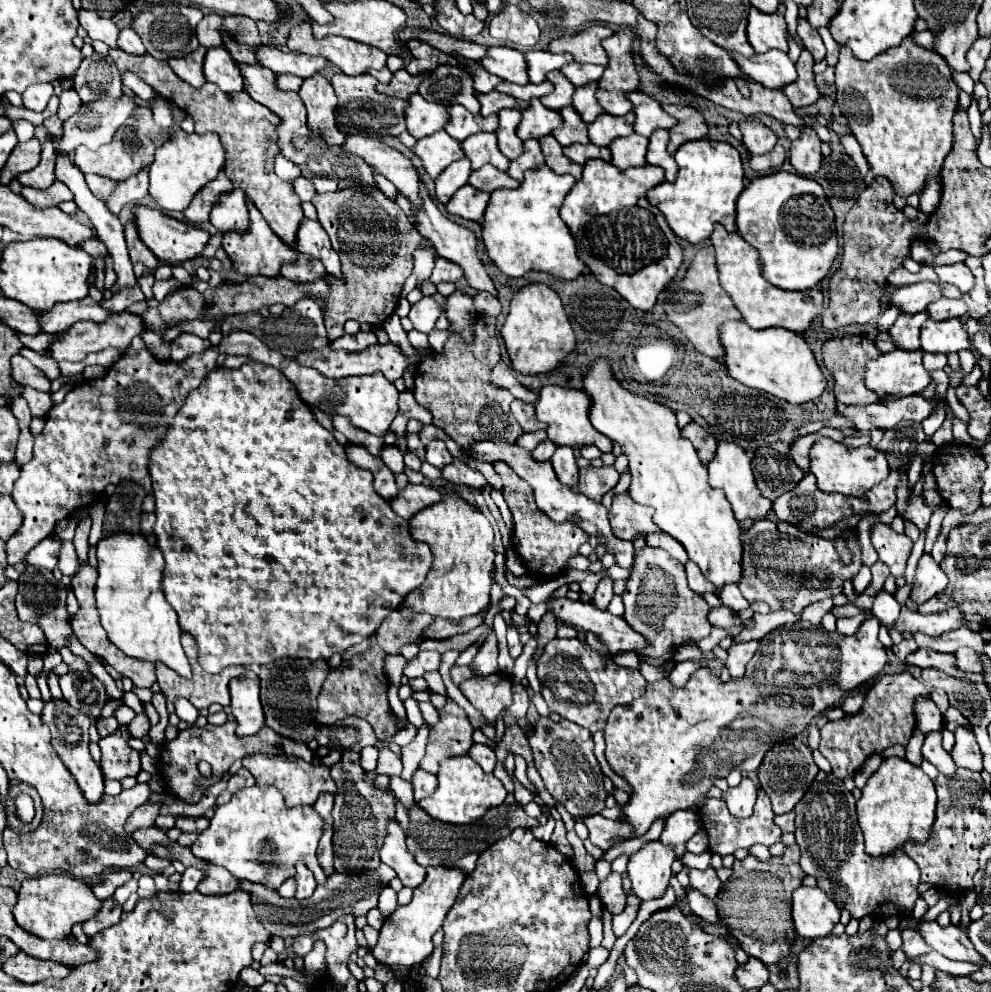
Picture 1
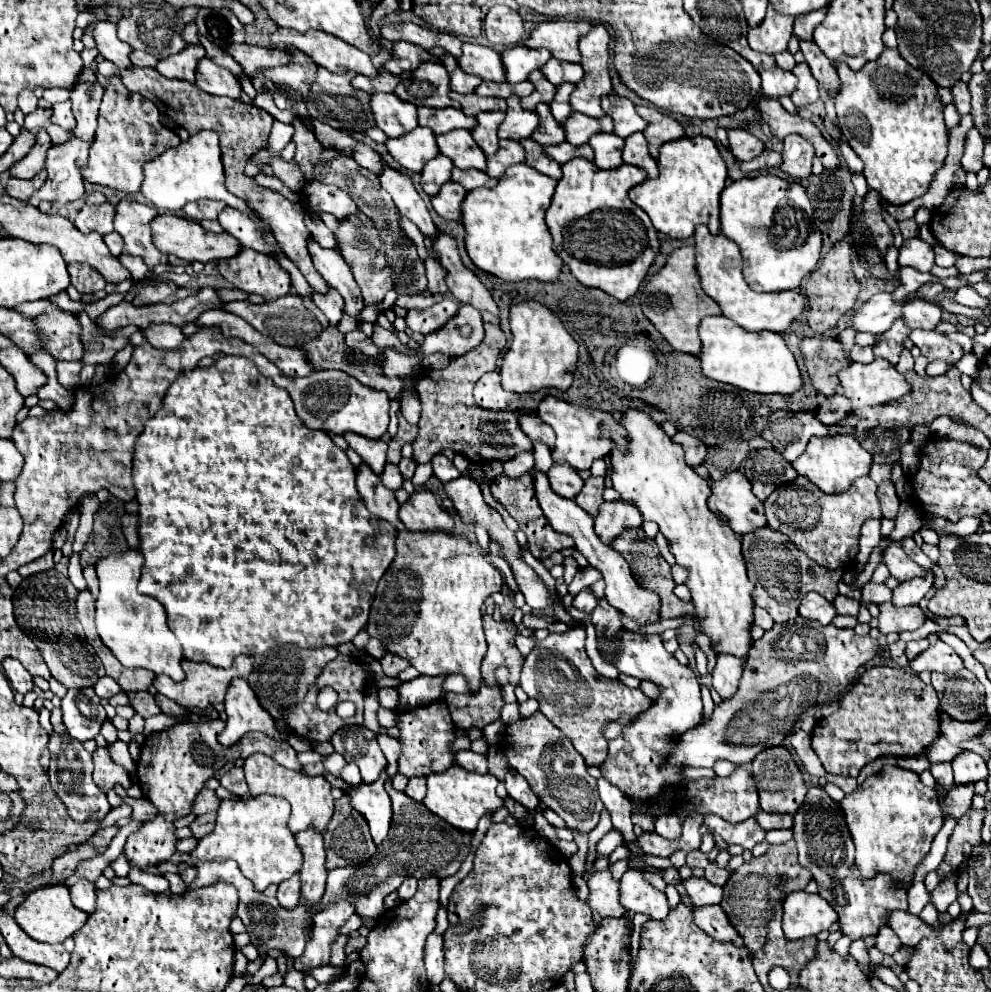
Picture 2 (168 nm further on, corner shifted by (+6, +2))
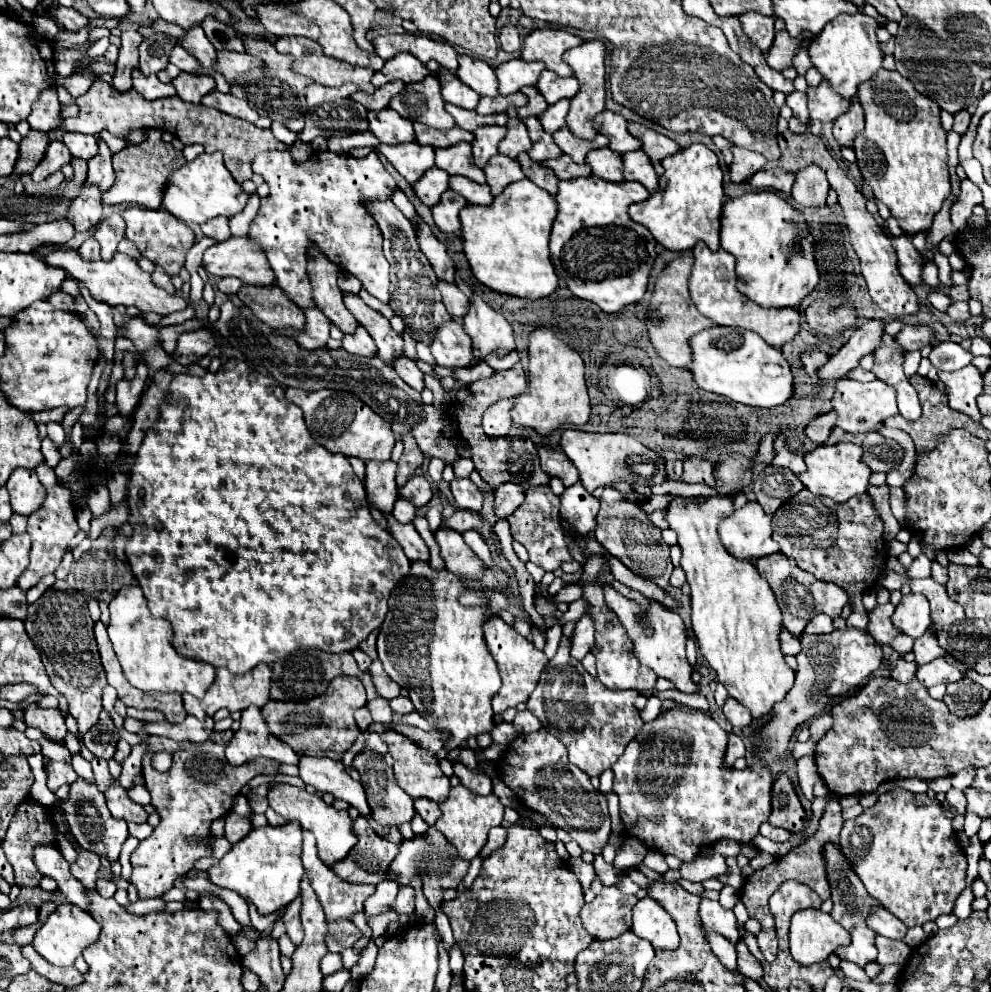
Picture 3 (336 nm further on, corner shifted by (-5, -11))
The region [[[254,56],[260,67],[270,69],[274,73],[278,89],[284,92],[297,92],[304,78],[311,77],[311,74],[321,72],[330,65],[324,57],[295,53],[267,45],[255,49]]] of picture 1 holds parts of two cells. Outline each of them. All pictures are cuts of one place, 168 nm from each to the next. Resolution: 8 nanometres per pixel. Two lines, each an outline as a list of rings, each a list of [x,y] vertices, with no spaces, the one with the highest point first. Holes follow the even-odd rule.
[[[267,45],[255,49],[254,56],[255,62],[262,68],[270,69],[276,78],[285,74],[300,78],[311,77],[311,74],[321,72],[330,65],[324,57],[295,53]]]
[[[285,74],[276,78],[276,85],[280,91],[297,92],[302,86],[304,78],[300,78],[291,74]]]

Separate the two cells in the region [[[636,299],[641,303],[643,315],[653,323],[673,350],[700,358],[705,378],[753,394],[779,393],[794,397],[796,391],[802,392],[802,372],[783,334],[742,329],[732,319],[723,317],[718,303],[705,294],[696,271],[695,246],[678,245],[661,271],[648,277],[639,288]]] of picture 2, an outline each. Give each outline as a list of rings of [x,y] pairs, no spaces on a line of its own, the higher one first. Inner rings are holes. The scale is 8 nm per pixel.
[[[678,245],[661,271],[648,277],[639,288],[636,299],[641,303],[643,315],[653,323],[654,328],[668,341],[673,350],[695,357],[699,357],[701,352],[698,331],[700,323],[706,317],[722,315],[718,303],[709,298],[701,286],[696,271],[696,249],[693,245]]]
[[[722,315],[704,318],[698,327],[698,331],[701,340],[699,358],[705,378],[714,379],[714,381],[729,384],[729,386],[739,387],[740,390],[752,392],[753,394],[779,393],[780,395],[794,397],[796,391],[802,392],[804,387],[802,372],[800,372],[798,362],[793,355],[793,351],[787,346],[783,334],[768,330],[748,332],[737,323],[732,322],[732,319]]]

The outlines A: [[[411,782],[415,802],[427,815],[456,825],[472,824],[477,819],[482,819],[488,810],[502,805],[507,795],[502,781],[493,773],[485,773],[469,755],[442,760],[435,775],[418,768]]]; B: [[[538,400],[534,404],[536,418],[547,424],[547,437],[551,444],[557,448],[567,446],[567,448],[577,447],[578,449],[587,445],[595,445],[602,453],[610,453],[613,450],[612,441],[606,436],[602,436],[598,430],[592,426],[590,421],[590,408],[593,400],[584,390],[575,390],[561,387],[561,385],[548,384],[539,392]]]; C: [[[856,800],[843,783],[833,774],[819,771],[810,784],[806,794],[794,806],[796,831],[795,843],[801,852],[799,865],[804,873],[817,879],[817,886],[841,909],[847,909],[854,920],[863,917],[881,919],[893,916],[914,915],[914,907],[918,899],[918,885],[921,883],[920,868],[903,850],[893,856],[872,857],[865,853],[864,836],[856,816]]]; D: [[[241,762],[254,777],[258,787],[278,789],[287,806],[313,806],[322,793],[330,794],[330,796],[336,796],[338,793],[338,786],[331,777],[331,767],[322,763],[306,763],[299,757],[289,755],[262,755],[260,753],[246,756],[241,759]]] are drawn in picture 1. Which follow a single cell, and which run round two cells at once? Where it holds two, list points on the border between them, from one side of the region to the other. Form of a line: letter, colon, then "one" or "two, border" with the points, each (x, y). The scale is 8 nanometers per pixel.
A: two, border (436, 774), (437, 784), (434, 790), (417, 803)
B: one
C: one
D: one

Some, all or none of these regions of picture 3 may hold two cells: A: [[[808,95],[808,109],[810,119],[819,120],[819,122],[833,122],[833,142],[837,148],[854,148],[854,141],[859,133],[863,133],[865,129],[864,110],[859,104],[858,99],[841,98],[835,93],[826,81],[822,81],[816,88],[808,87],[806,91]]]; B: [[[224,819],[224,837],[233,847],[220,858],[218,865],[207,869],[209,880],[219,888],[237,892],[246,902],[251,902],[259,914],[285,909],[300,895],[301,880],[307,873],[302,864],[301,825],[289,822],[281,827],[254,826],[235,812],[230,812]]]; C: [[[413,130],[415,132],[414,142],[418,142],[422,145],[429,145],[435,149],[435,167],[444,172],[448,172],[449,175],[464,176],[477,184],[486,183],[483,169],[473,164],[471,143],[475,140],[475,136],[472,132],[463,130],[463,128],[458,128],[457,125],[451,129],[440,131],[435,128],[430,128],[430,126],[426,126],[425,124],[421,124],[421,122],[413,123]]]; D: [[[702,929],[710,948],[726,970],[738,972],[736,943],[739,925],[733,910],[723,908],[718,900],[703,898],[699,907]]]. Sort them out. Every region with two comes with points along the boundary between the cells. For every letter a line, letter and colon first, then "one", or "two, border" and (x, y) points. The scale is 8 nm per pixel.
A: two, border (852, 99), (850, 106), (834, 123)
B: two, border (255, 826), (244, 836), (233, 845)
C: two, border (470, 143), (459, 141), (453, 145), (437, 147), (435, 149)
D: two, border (705, 931), (716, 932), (735, 943)

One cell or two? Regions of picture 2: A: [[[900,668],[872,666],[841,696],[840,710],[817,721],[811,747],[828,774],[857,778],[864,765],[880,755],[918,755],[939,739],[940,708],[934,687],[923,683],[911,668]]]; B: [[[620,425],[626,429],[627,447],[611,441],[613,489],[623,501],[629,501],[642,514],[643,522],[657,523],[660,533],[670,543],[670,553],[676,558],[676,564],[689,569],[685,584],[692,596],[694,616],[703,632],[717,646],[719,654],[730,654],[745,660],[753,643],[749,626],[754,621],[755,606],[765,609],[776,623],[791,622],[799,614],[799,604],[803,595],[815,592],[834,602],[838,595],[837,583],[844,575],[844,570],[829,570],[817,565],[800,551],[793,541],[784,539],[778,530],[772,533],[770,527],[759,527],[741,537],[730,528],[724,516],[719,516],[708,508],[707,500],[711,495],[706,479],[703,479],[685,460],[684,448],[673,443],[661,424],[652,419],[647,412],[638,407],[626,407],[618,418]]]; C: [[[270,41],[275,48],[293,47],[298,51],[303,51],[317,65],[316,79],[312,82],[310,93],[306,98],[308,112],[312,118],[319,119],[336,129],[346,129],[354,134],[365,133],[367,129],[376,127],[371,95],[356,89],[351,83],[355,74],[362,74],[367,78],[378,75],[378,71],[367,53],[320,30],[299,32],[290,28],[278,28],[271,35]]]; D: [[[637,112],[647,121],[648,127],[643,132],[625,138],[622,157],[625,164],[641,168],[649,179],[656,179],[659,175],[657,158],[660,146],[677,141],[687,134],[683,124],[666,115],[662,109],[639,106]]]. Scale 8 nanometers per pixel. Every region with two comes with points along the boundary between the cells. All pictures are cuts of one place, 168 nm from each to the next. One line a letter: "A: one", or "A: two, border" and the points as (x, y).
A: one
B: two, border (740, 537), (740, 550), (747, 578), (753, 584), (750, 595), (754, 606)
C: two, border (317, 68), (322, 67), (338, 73), (352, 70), (355, 73)
D: two, border (643, 132), (649, 154), (656, 160)

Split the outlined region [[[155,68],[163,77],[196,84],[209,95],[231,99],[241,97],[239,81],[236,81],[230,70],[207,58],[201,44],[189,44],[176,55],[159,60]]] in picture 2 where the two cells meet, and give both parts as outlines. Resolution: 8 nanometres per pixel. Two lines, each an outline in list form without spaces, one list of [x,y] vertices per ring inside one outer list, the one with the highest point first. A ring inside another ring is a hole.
[[[189,44],[188,47],[179,51],[176,55],[159,60],[155,68],[165,78],[180,79],[196,84],[197,63],[204,56],[205,49],[201,44]]]
[[[204,56],[199,59],[196,68],[196,85],[209,95],[240,99],[241,86],[230,70],[213,63],[212,59]]]

